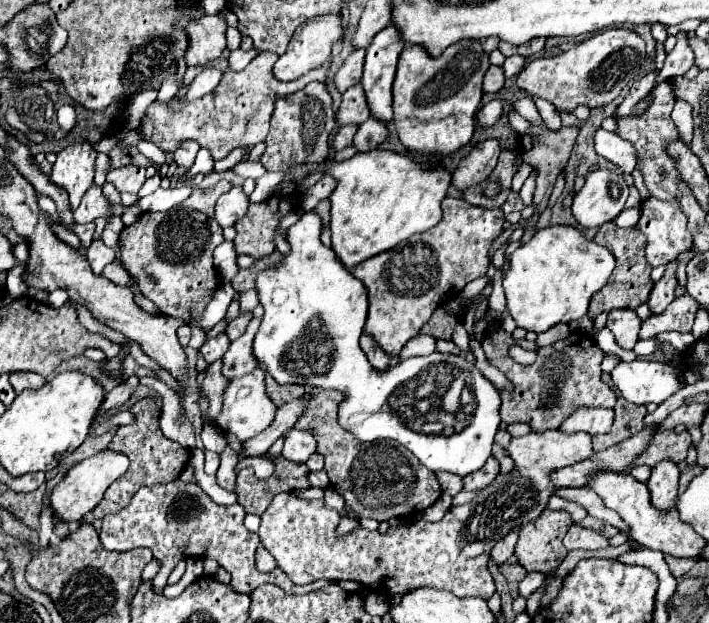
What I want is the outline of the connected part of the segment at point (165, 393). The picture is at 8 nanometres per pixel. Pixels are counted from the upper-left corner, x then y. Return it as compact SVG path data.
M152 377L140 378L140 383L154 389L160 397L162 397L162 417L160 417L160 429L168 439L178 441L182 447L186 449L194 449L196 447L196 439L194 439L194 427L192 423L186 419L184 407L178 399L178 395L162 381L152 379Z

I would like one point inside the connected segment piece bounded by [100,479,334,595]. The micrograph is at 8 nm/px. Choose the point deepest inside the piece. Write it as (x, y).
(176, 520)

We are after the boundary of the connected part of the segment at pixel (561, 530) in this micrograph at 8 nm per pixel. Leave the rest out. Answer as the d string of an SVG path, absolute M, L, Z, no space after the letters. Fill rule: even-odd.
M546 509L536 521L524 525L516 543L518 563L528 573L540 571L544 575L552 575L568 553L562 545L562 539L570 525L572 519L566 511L550 509Z

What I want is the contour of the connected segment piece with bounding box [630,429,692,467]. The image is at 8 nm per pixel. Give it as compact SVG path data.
M668 429L668 431L656 433L652 437L652 441L648 443L648 447L644 449L644 453L640 453L636 457L636 461L630 463L630 467L636 467L636 465L654 467L654 465L658 465L664 459L682 465L684 459L686 459L686 453L688 453L690 443L692 443L692 439L690 439L690 433L688 431L674 433L672 429Z

